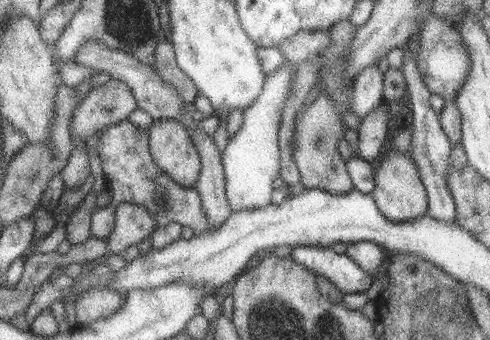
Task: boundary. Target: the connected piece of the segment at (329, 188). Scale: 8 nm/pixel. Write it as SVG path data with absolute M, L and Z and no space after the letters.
M348 21L333 24L328 29L329 47L321 51L314 62L315 65L319 64L318 78L322 88L318 96L307 107L301 107L295 115L295 127L291 133L291 158L295 162L300 182L305 189L317 188L335 194L343 194L352 189L345 161L337 151L337 143L343 138L346 130L341 125L339 112L349 111L351 93L350 84L346 84L341 77L343 73L341 56L349 48L354 30Z

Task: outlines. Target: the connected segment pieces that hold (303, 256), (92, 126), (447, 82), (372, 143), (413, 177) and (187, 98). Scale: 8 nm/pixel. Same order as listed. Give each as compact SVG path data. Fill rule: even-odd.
M294 246L289 256L307 270L325 277L342 293L365 293L372 281L351 258L345 253L335 253L331 246Z
M110 78L103 86L87 92L70 115L68 130L71 136L85 139L105 126L127 119L135 108L136 102L129 88L123 82Z
M432 14L422 22L418 38L416 65L425 88L430 94L439 96L443 100L454 100L469 72L469 53L463 39L447 19Z
M379 104L359 122L357 133L357 155L371 162L379 154L387 134L387 104Z
M403 152L387 154L374 171L374 187L370 192L379 212L391 222L407 222L426 212L426 192L412 158Z
M168 40L157 42L153 51L153 58L155 58L153 69L161 80L179 96L184 104L193 104L198 92L187 79L187 76L177 68L171 42Z

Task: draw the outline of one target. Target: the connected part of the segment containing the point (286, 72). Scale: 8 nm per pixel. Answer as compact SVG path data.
M288 61L279 66L275 73L265 76L260 95L242 112L241 126L233 136L228 137L220 152L225 198L231 213L263 208L270 202L273 180L279 178L277 136L280 129L280 112L288 96L291 80L291 64Z

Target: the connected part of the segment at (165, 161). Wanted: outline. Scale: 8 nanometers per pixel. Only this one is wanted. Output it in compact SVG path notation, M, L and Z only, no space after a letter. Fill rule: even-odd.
M157 119L146 132L155 166L175 184L192 186L199 174L200 160L187 129L177 121Z

